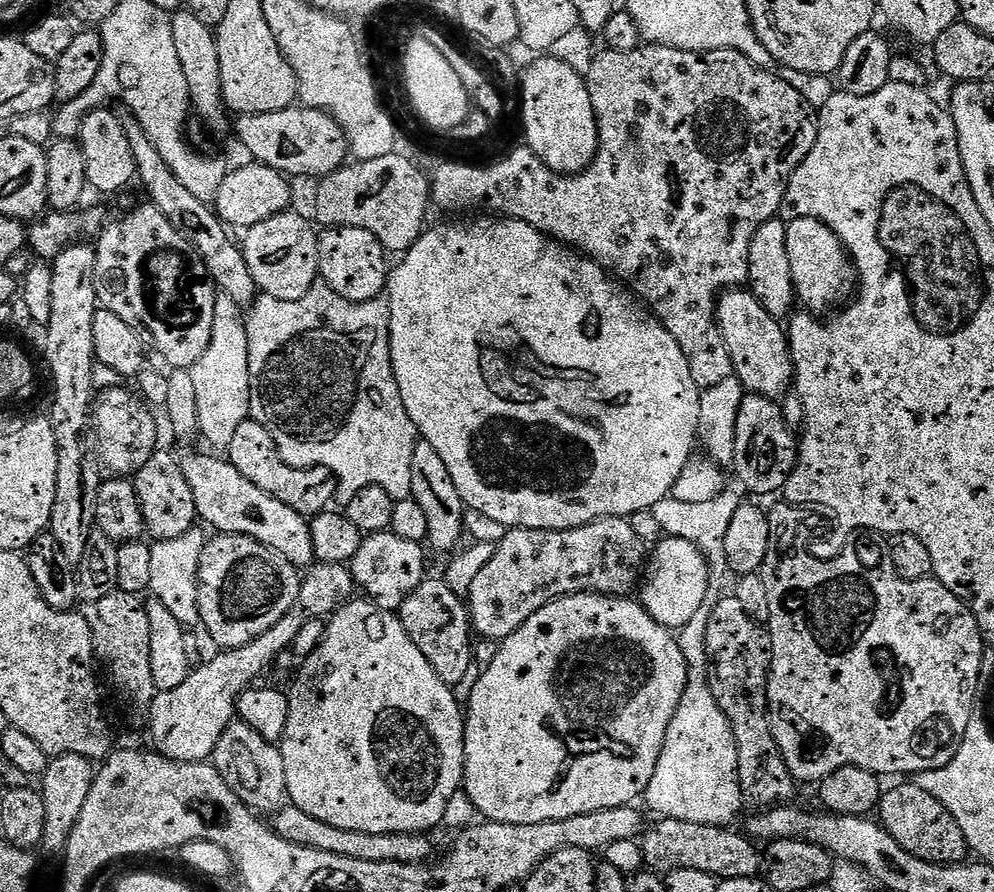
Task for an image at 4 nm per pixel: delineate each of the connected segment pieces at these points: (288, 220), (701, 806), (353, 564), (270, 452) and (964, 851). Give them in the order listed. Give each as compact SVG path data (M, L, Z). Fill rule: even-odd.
M289 210L279 212L274 218L266 218L266 222L258 222L258 226L243 233L242 253L246 266L263 295L279 300L301 300L317 283L320 242L318 232L312 229L313 221L309 220L299 216L295 210Z
M688 669L688 683L676 705L676 712L668 723L668 733L664 739L668 741L664 749L664 757L660 762L659 773L655 783L646 793L646 801L661 817L670 820L681 820L691 824L714 824L728 826L740 812L740 803L745 803L746 797L740 787L738 772L738 754L736 739L732 733L732 722L720 708L715 698L708 694L705 688L704 672Z
M391 530L365 535L358 554L350 561L350 571L355 587L381 612L395 613L403 602L423 581L424 552L420 544L398 538Z
M246 419L234 433L226 459L242 475L250 478L258 490L266 490L278 502L290 506L305 518L319 516L333 507L332 499L338 496L336 475L325 468L295 468L282 458L280 447L270 438L270 434L254 419Z
M900 782L880 800L879 823L910 854L931 864L941 866L962 865L969 859L968 839L962 834L958 822L948 813L948 807L934 798L916 782Z

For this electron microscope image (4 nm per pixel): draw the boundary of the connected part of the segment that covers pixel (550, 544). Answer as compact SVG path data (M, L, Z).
M607 517L602 521L567 528L565 531L548 529L513 528L505 531L503 539L495 547L493 556L476 576L468 595L470 624L488 640L502 642L514 633L550 601L565 594L583 591L586 584L576 580L590 576L598 579L593 589L600 594L608 593L617 598L626 598L635 593L648 558L648 546L637 527L623 517Z

